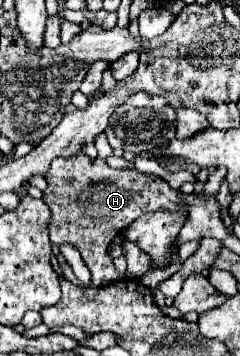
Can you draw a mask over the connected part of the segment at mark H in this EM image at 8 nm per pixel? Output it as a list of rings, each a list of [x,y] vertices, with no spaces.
[[[78,154],[74,158],[56,158],[46,174],[48,188],[44,190],[44,202],[52,210],[52,228],[50,228],[50,240],[52,244],[72,244],[80,250],[86,266],[92,272],[92,286],[108,286],[116,280],[120,280],[120,274],[116,272],[112,258],[108,256],[108,246],[112,240],[124,232],[128,224],[132,224],[138,216],[144,212],[158,212],[158,210],[168,210],[168,212],[188,212],[188,202],[182,198],[180,190],[170,188],[162,178],[154,174],[140,174],[136,170],[114,170],[110,168],[104,160],[100,158],[90,158],[86,154]]]

